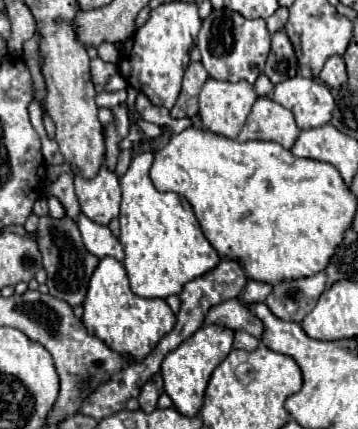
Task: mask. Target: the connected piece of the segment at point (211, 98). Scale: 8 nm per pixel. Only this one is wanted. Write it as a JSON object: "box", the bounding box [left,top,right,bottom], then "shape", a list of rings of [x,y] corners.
{"box":[199,78,257,138],"shape":[[[209,78],[199,94],[199,118],[207,130],[237,138],[257,94],[249,82],[221,82]]]}

